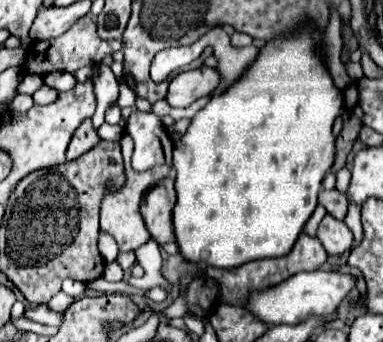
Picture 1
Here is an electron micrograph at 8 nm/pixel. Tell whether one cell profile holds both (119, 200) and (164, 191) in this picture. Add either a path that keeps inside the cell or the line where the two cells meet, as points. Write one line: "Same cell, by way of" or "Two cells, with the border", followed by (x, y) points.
Two cells, with the border (151, 238), (141, 214), (141, 204), (143, 203), (143, 198), (145, 198), (152, 187), (155, 187), (162, 179), (167, 179), (172, 175)

